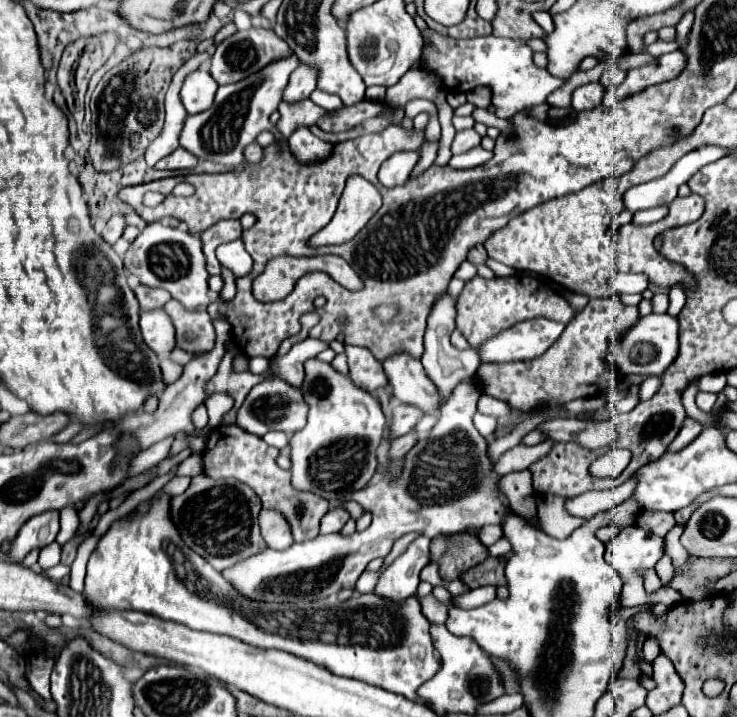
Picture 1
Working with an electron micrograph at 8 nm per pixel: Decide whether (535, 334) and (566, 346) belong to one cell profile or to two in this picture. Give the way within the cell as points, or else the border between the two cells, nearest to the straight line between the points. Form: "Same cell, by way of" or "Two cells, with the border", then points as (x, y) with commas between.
Two cells, with the border (484, 362), (516, 363), (535, 360), (537, 357), (541, 357), (551, 345), (554, 345), (555, 341), (559, 340), (566, 326)

